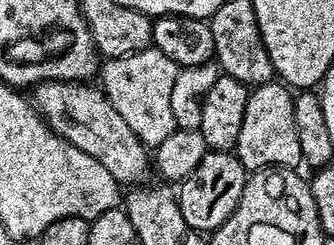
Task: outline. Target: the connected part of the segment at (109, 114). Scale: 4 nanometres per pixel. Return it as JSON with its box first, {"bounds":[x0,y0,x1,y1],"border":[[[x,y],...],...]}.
{"bounds":[32,81,152,185],"border":[[[86,81],[72,83],[40,83],[32,91],[32,102],[39,115],[62,138],[76,149],[88,153],[120,185],[142,185],[147,182],[146,174],[152,171],[152,159],[148,148],[128,129],[128,121],[116,113],[112,101],[106,98],[105,91]]]}

